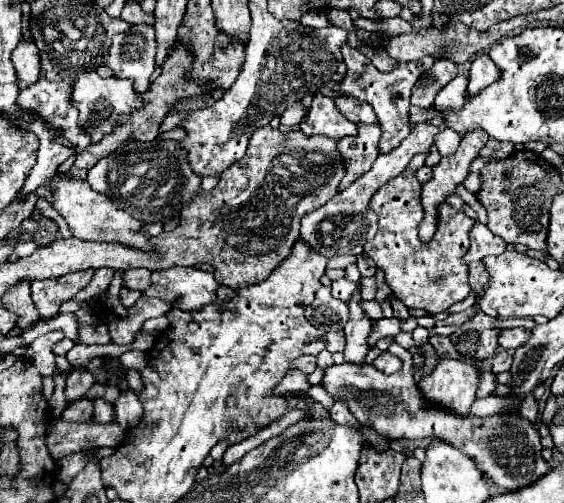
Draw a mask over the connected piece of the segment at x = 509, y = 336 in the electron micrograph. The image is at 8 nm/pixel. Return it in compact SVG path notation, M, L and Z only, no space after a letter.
M506 329L506 331L500 331L500 347L504 347L506 351L508 349L516 349L520 347L532 333L528 329Z

